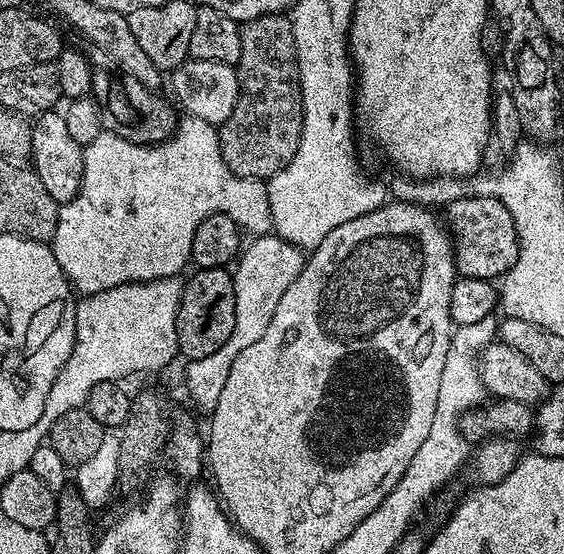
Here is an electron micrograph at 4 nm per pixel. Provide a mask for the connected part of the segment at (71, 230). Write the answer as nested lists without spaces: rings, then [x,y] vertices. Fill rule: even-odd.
[[[192,115],[186,117],[185,122],[182,120],[176,126],[172,136],[160,143],[138,143],[133,139],[128,141],[127,138],[120,137],[120,132],[105,133],[105,131],[101,131],[93,138],[91,144],[84,146],[85,171],[81,180],[81,186],[75,195],[75,199],[64,202],[58,208],[61,210],[57,213],[57,230],[53,233],[53,241],[51,240],[51,248],[57,260],[57,266],[65,272],[72,288],[78,294],[88,295],[98,293],[104,289],[110,289],[116,285],[128,285],[130,281],[152,281],[159,277],[171,277],[180,274],[182,272],[180,269],[185,264],[190,264],[192,240],[195,239],[196,228],[199,227],[201,220],[212,215],[212,213],[226,213],[246,234],[249,232],[251,233],[250,235],[265,235],[273,229],[273,215],[271,213],[269,190],[266,182],[261,179],[246,179],[234,175],[227,167],[227,163],[221,154],[221,139],[218,130],[210,122],[203,119]]]

